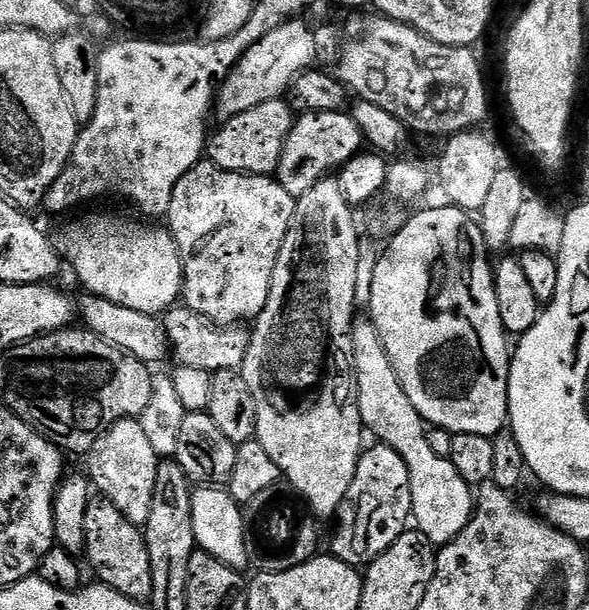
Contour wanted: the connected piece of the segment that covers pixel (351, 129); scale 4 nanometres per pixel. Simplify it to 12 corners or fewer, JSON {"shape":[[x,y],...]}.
{"shape":[[301,113],[278,183],[300,199],[362,150],[352,114]]}

